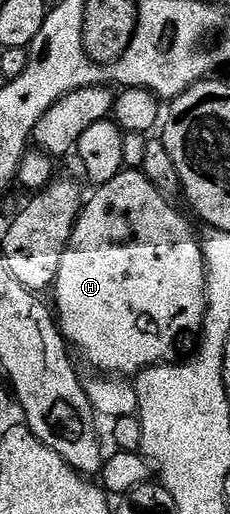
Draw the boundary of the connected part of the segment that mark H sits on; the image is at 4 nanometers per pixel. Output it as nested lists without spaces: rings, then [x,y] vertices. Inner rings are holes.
[[[123,170],[112,182],[101,185],[94,197],[87,199],[82,205],[82,212],[78,216],[76,226],[72,230],[72,238],[64,250],[64,258],[60,258],[58,276],[54,279],[52,293],[56,319],[62,330],[62,338],[67,345],[79,348],[86,355],[86,360],[94,368],[99,368],[99,373],[113,374],[118,378],[134,378],[146,368],[155,367],[167,359],[170,347],[177,342],[178,336],[185,332],[197,333],[202,327],[202,319],[206,313],[206,263],[202,253],[202,242],[199,233],[194,232],[190,225],[191,217],[173,208],[171,201],[160,189],[151,182],[140,170]]]

